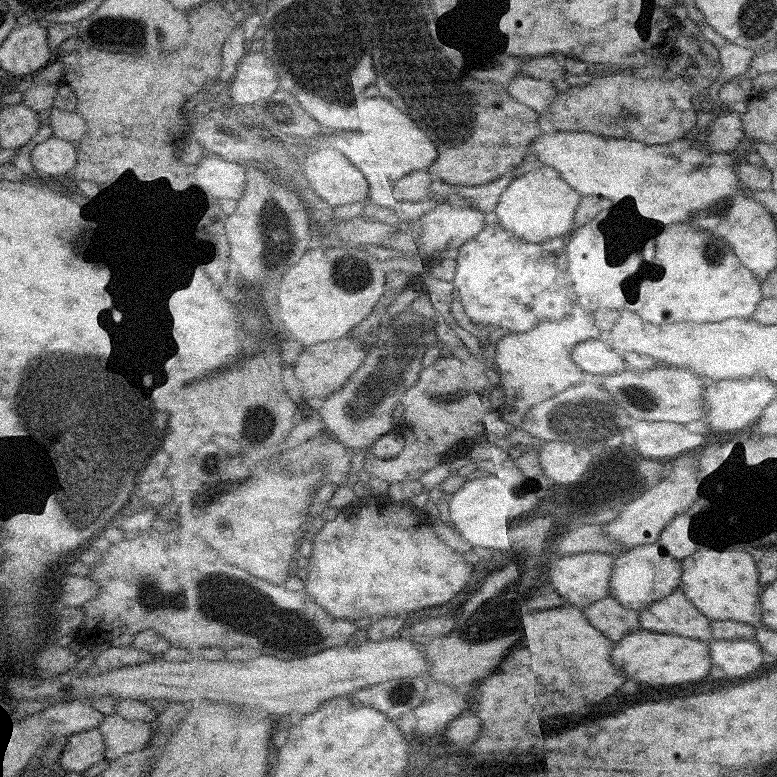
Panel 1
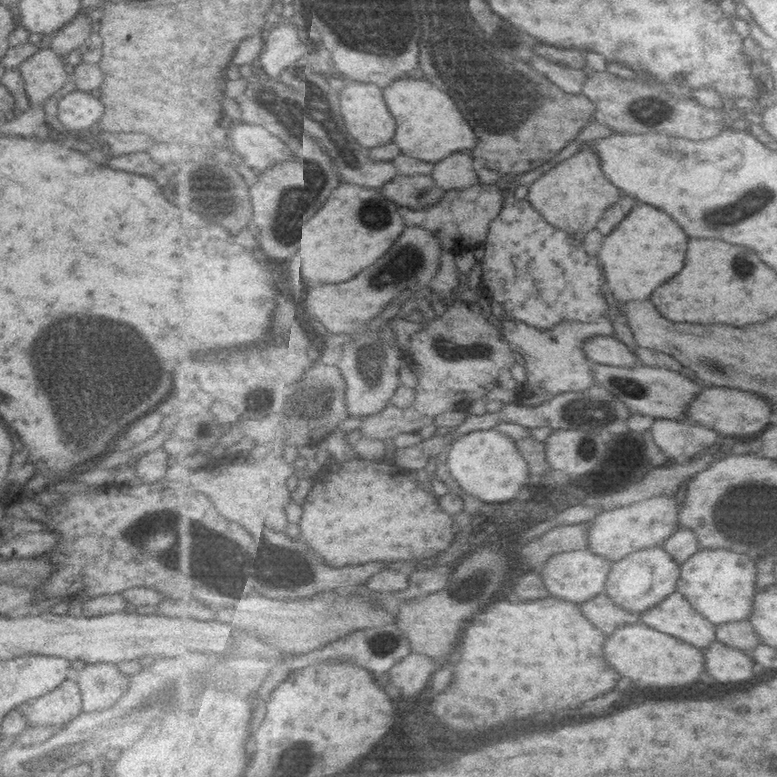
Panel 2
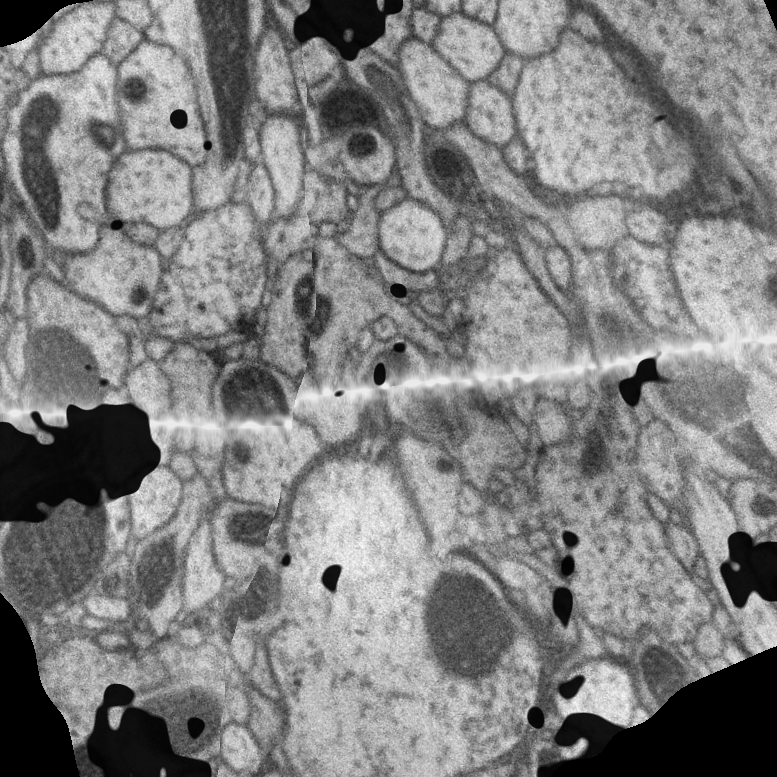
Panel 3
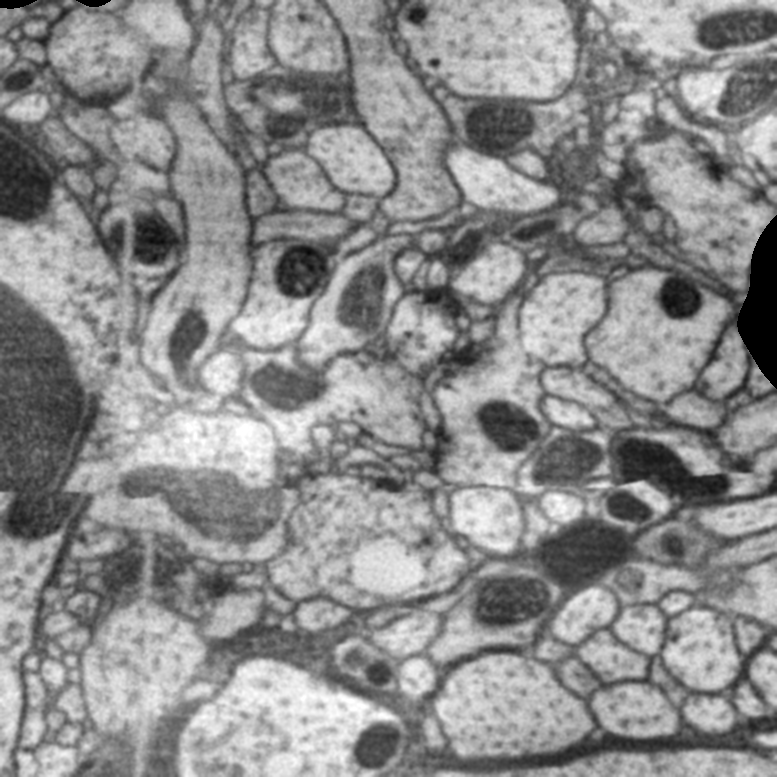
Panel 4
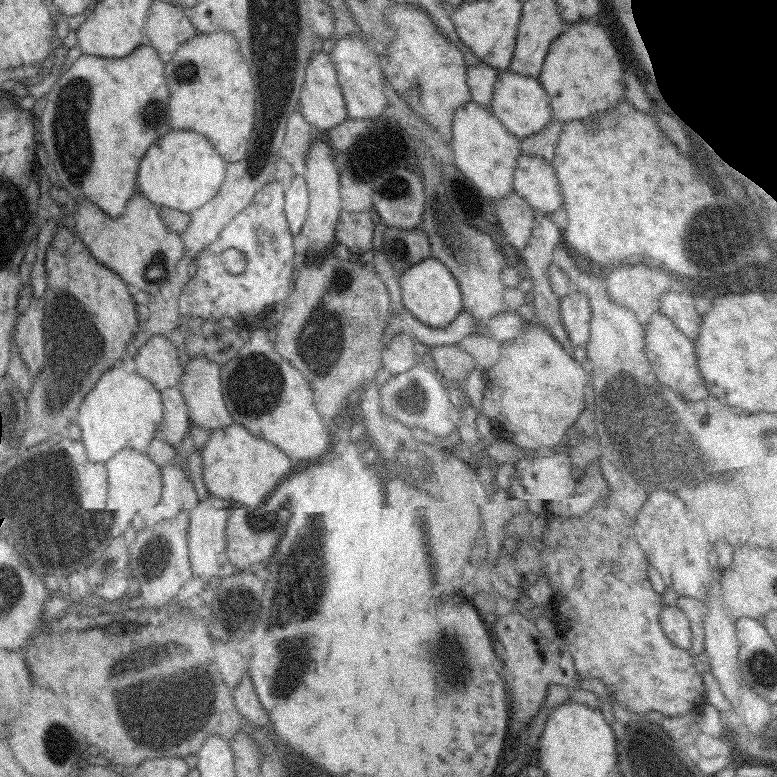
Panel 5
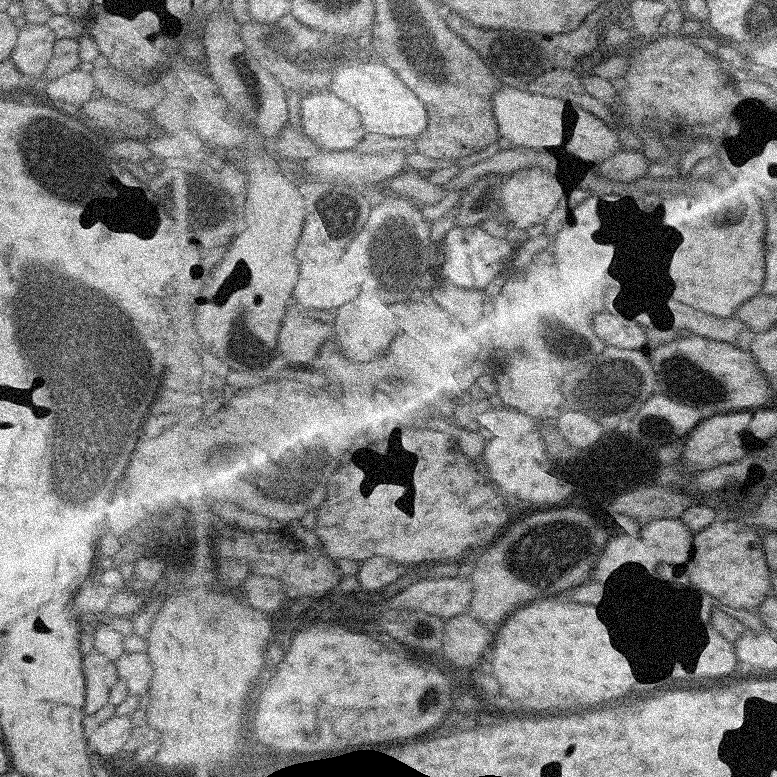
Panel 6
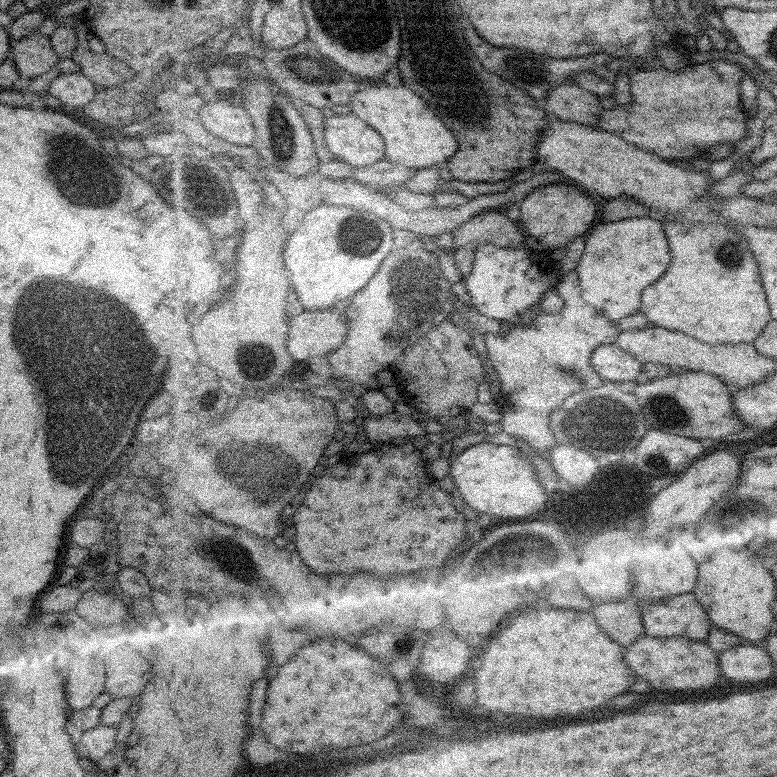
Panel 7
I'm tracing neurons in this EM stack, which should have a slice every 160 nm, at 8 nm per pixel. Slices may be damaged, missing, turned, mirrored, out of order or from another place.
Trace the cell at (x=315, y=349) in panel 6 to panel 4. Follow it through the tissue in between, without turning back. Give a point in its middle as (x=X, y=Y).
(x=223, y=373)

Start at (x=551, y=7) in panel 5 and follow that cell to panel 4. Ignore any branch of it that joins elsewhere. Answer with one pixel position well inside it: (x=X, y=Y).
(x=615, y=662)

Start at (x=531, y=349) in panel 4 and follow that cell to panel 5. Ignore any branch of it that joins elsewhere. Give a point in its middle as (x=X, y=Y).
(x=183, y=169)

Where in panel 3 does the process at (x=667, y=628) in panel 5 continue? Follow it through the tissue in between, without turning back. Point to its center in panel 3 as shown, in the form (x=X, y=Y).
(x=685, y=547)

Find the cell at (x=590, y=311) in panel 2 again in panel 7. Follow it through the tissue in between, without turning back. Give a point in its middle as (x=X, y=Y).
(x=506, y=283)

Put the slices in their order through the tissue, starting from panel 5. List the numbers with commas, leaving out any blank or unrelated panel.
5, 3, 2, 1, 7, 6, 4

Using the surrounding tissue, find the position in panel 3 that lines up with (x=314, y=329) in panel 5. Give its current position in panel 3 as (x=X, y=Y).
(x=298, y=323)

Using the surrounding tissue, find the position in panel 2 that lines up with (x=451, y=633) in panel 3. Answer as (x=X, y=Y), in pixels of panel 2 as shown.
(x=100, y=353)

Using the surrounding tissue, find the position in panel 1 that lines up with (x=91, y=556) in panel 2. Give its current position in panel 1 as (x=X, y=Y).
(x=99, y=603)

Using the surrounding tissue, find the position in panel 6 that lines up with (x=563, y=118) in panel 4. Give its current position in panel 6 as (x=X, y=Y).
(x=586, y=44)

